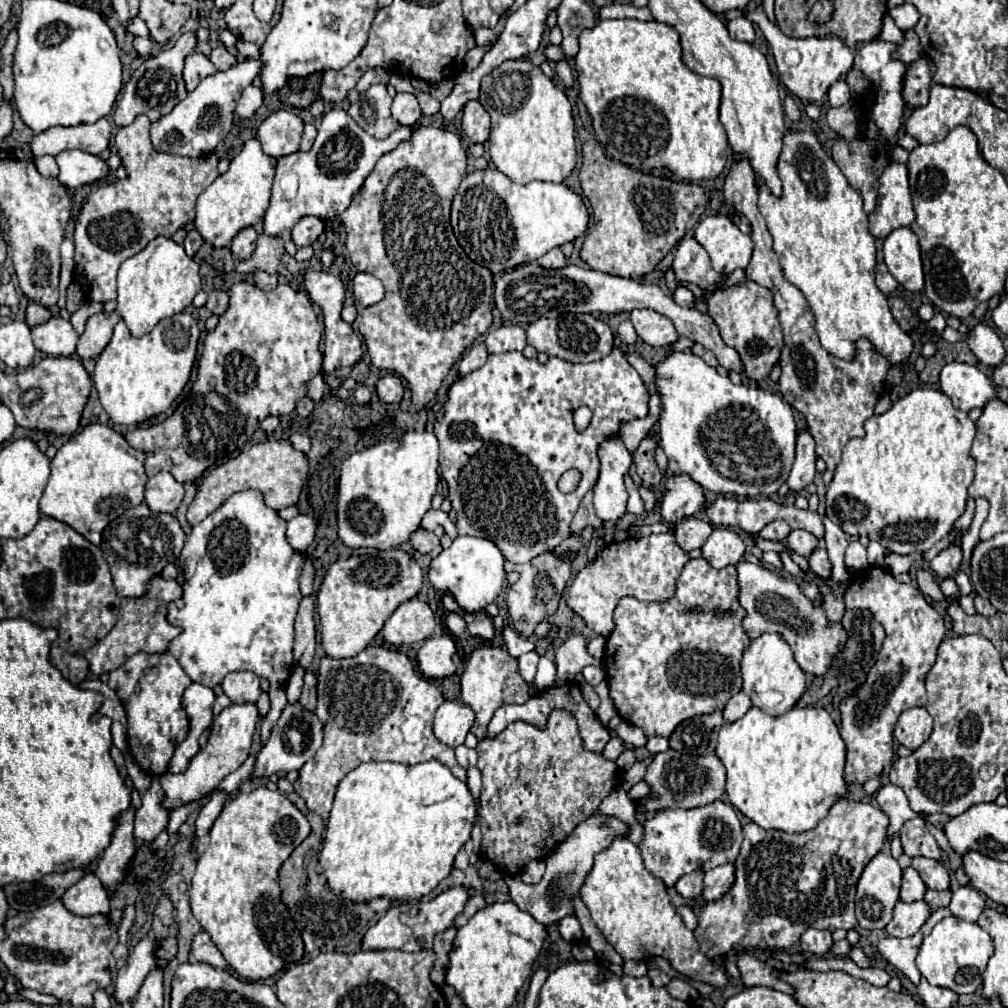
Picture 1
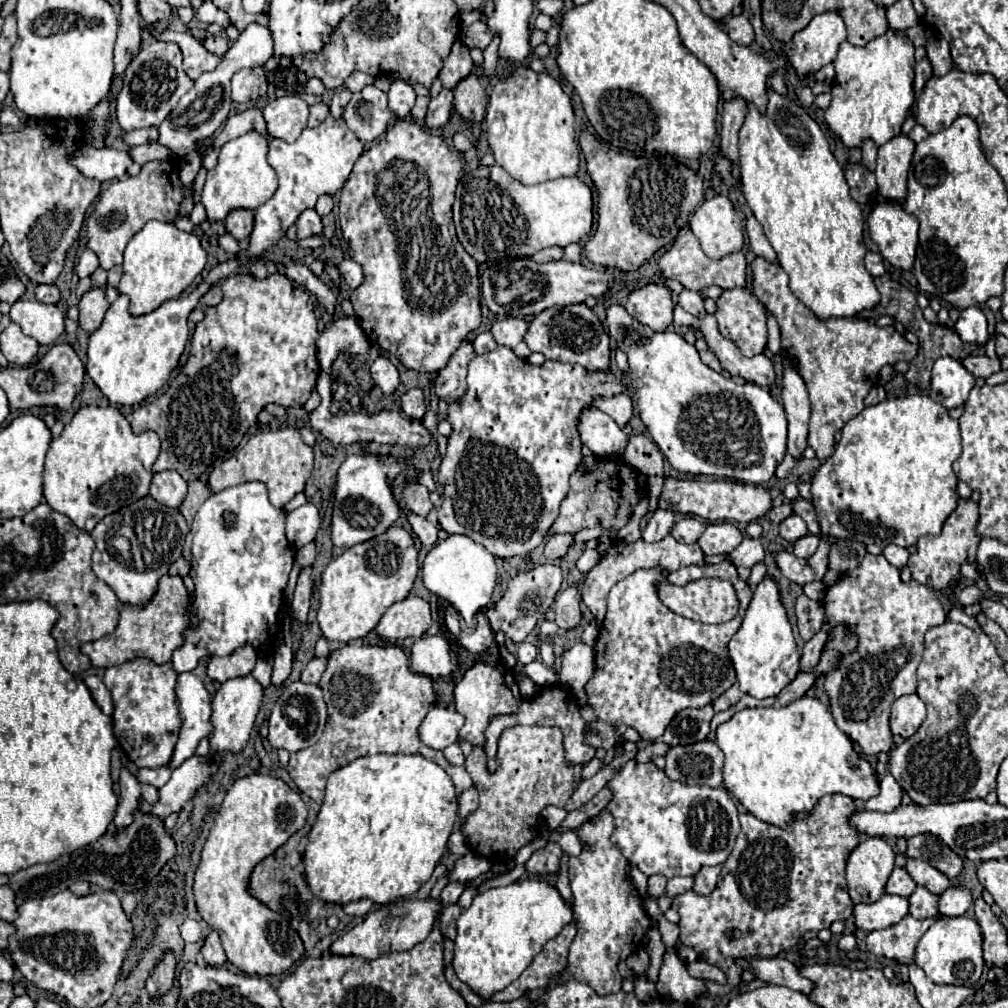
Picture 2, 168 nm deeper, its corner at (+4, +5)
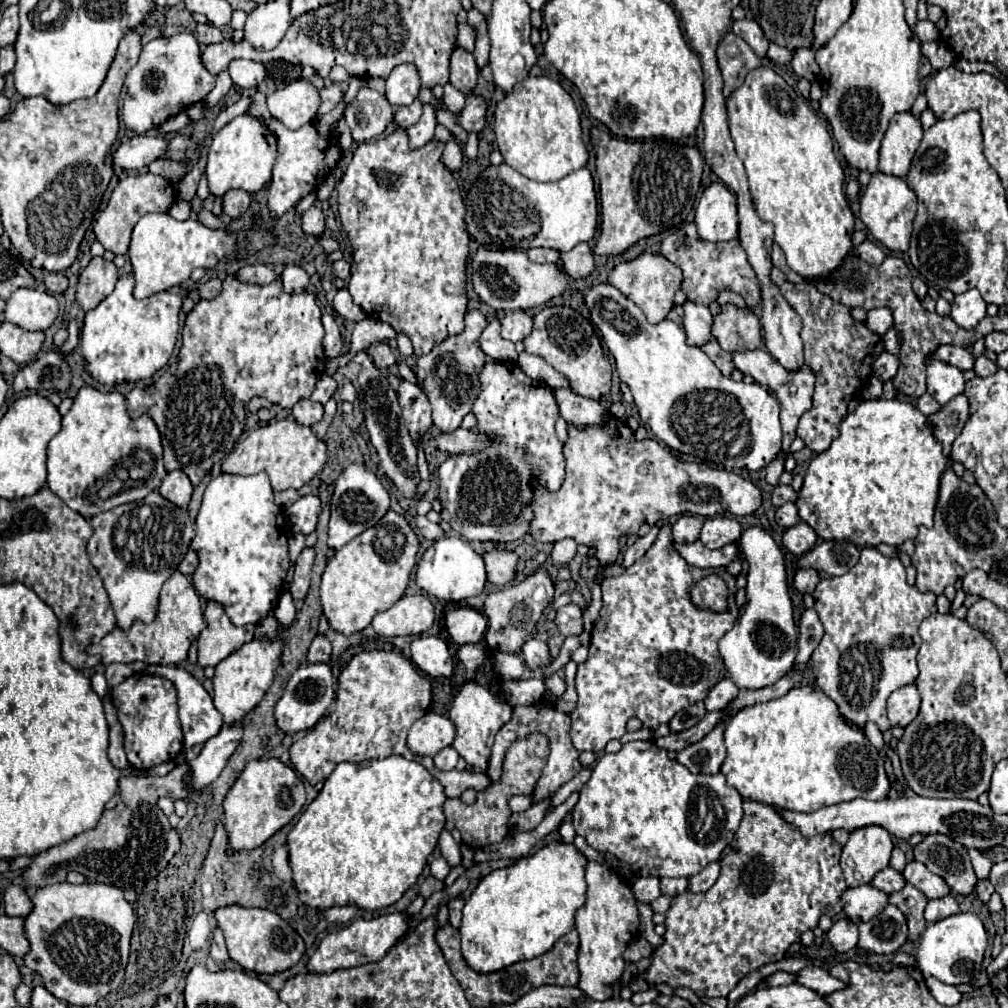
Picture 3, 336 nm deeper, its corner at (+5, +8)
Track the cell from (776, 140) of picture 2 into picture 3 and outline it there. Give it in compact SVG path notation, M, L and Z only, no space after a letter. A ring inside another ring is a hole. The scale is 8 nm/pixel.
M759 66L747 74L743 86L727 100L727 114L737 156L743 160L749 176L753 206L763 222L773 224L775 244L785 252L787 266L805 280L829 280L853 252L851 236L855 216L843 190L845 174L833 154L833 140L827 128L805 104L805 98L797 96L795 90L767 66Z

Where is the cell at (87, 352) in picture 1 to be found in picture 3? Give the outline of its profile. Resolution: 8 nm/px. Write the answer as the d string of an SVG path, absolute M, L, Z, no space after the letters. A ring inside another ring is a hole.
M93 258L89 266L79 276L77 284L77 302L83 312L93 310L111 290L115 288L119 276L113 262L105 262L103 258Z

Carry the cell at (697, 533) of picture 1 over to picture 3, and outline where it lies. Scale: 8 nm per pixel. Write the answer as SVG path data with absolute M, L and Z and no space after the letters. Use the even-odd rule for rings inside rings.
M683 514L679 520L673 524L673 540L677 544L689 544L699 538L699 532L703 528L703 518L693 516L693 514Z

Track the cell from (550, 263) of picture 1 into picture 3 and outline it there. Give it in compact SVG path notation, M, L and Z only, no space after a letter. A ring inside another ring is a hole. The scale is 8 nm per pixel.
M531 248L527 256L531 262L559 262L559 252L551 248Z

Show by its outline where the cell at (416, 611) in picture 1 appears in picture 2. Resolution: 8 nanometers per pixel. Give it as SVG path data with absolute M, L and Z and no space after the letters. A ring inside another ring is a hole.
M406 597L394 603L376 625L376 633L390 641L414 637L420 639L432 625L430 605L422 597Z

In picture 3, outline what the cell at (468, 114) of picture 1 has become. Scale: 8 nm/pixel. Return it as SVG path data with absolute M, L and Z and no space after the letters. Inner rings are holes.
M457 48L451 54L451 86L463 92L465 96L473 94L477 86L477 74L479 74L479 68L475 64L473 54Z

